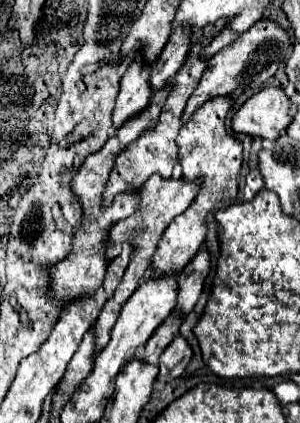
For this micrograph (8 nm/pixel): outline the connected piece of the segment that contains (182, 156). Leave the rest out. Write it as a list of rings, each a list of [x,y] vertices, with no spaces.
[[[219,96],[215,100],[207,100],[201,108],[197,108],[189,122],[183,124],[177,144],[179,144],[179,162],[183,166],[183,176],[193,180],[203,176],[203,186],[193,204],[179,214],[163,232],[157,252],[153,254],[153,274],[165,276],[185,268],[185,264],[201,250],[207,236],[207,216],[221,204],[231,202],[237,196],[237,176],[243,164],[243,142],[231,136],[225,128],[225,118],[233,108],[233,96]]]

